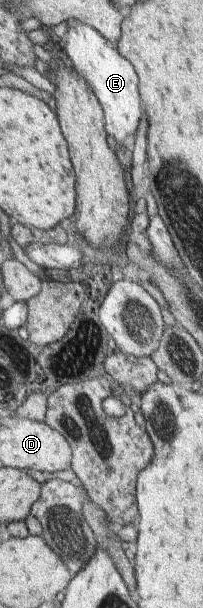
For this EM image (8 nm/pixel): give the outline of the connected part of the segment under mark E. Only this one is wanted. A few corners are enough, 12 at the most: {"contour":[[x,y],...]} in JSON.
{"contour":[[70,19],[60,52],[104,111],[117,150],[142,120],[139,78],[116,46]]}

